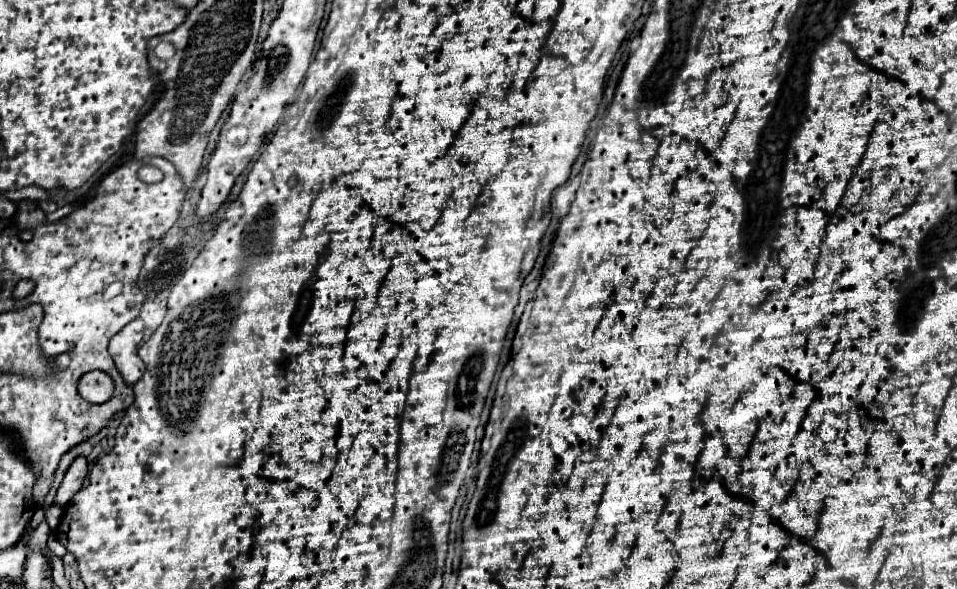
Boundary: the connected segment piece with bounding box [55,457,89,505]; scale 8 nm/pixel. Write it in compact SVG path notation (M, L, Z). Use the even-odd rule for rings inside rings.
M77 457L75 463L65 473L65 479L63 479L63 483L61 483L61 487L59 487L57 495L55 495L55 501L59 501L59 505L67 505L71 501L71 497L81 491L83 483L85 483L85 477L87 477L87 471L89 471L87 459Z

